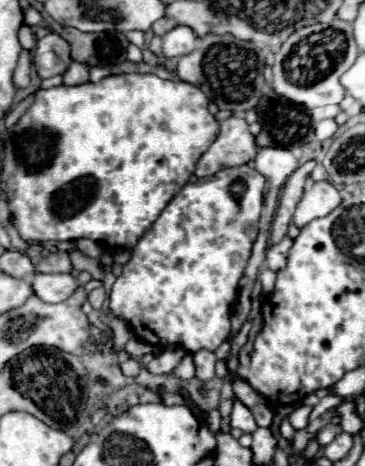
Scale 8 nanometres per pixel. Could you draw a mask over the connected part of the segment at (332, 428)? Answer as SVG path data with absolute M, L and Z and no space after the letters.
M327 424L327 426L325 426L323 430L319 430L319 434L317 434L319 446L327 446L339 432L341 432L341 428L339 428L337 424Z

